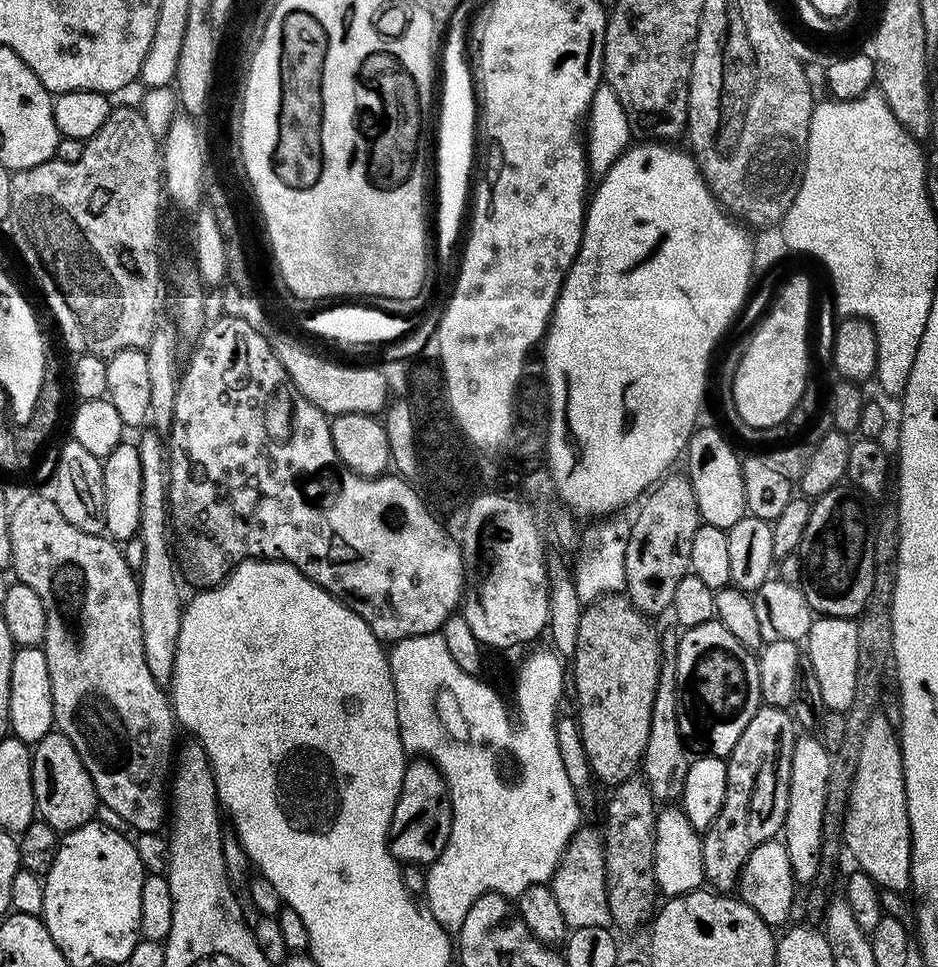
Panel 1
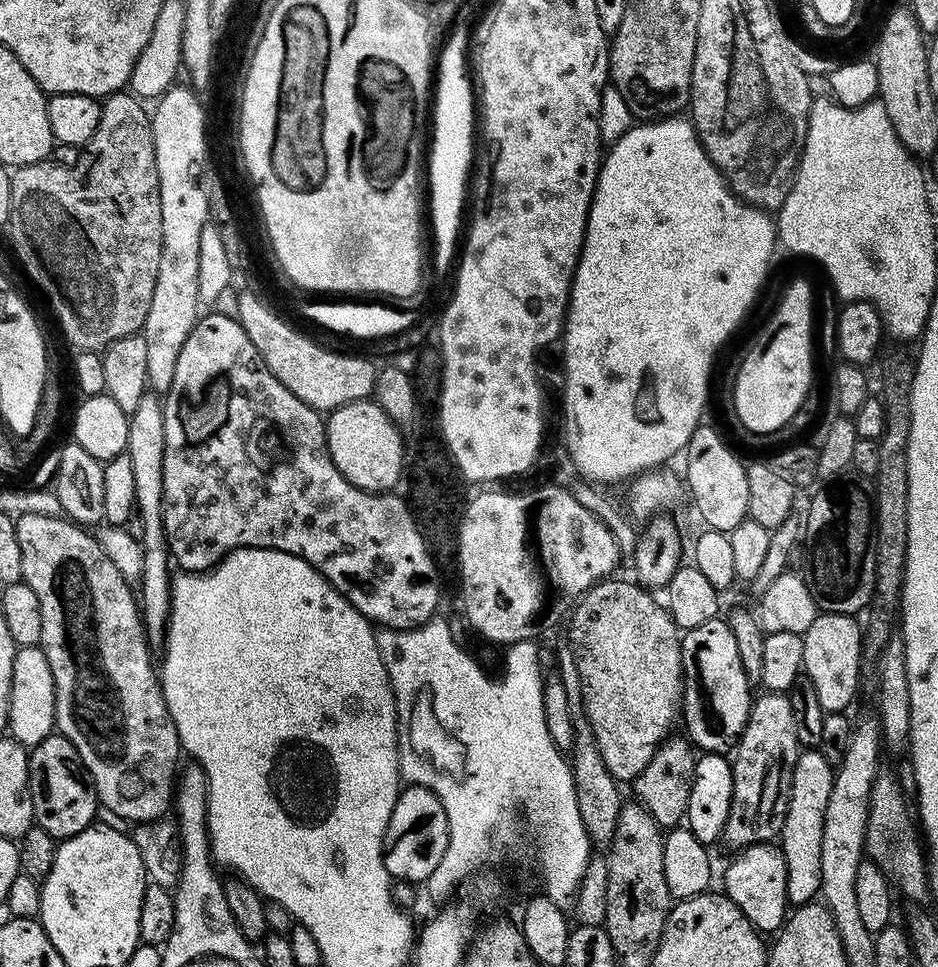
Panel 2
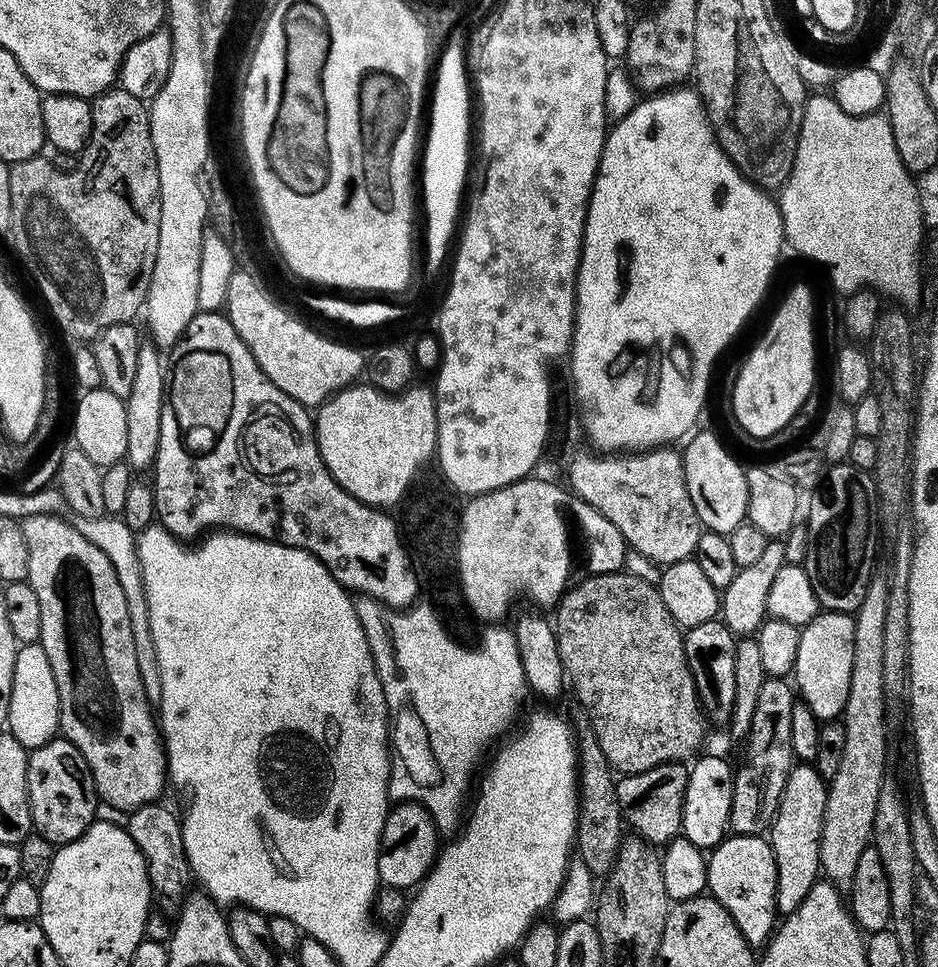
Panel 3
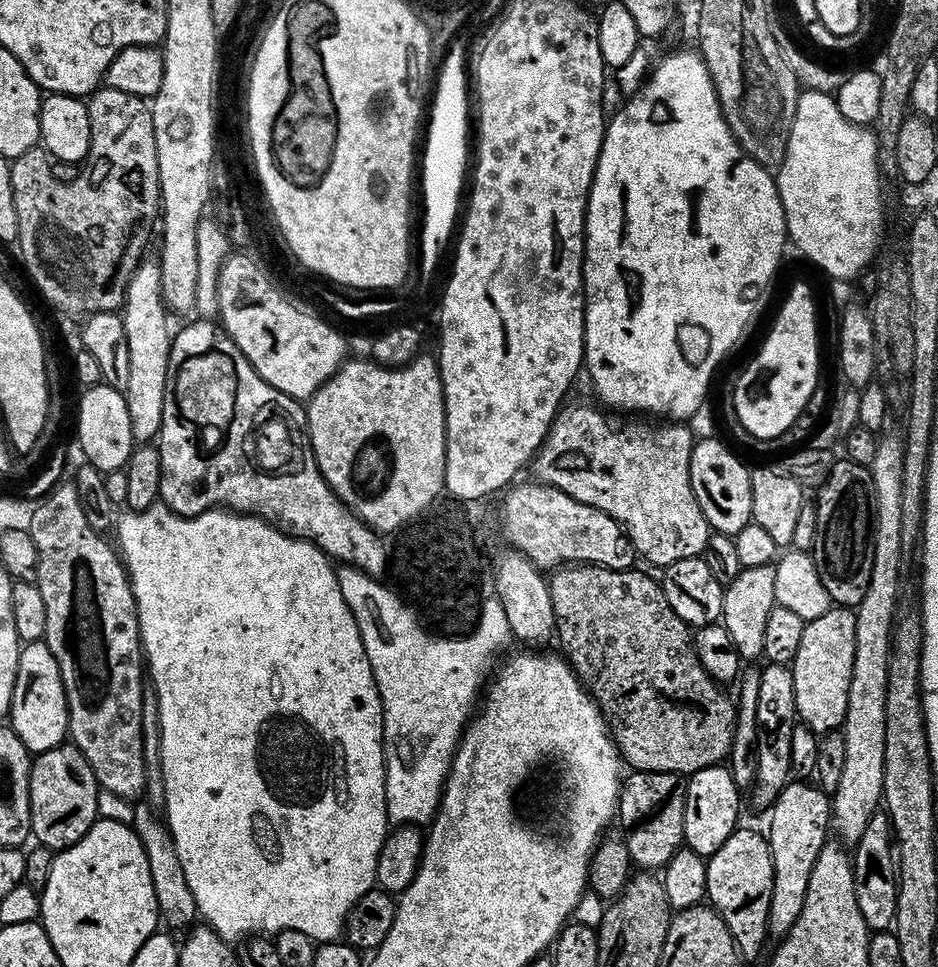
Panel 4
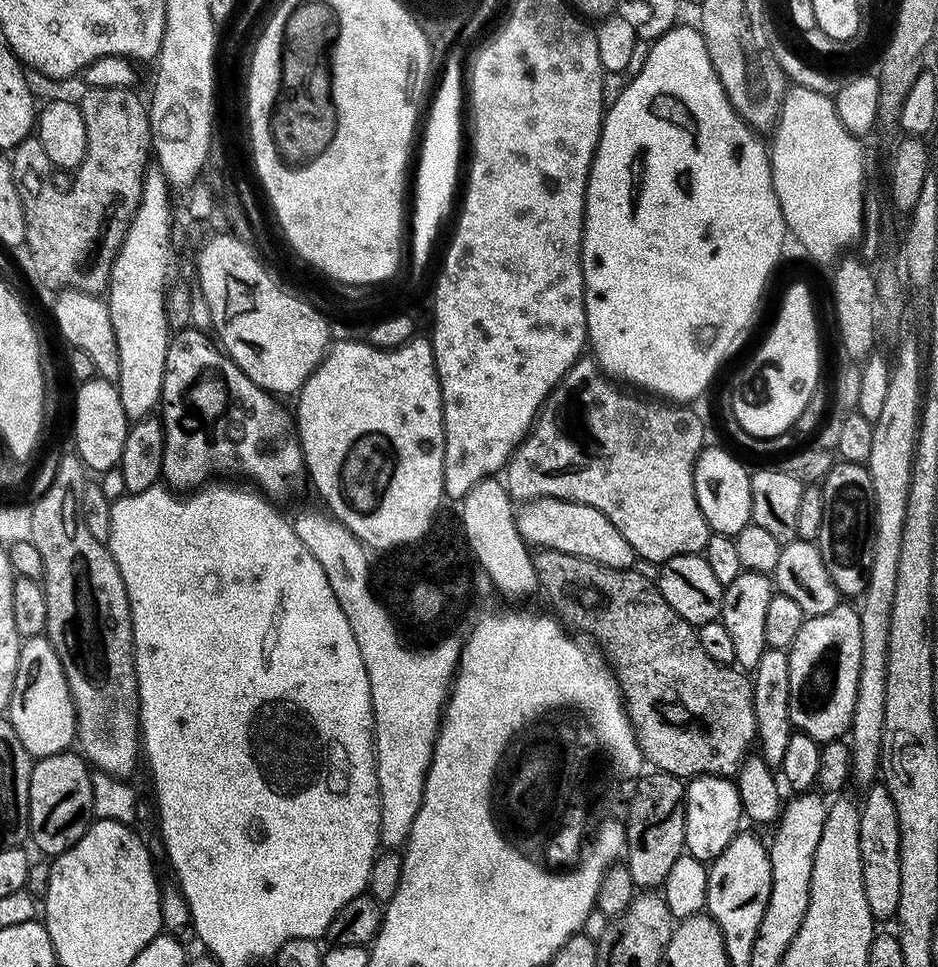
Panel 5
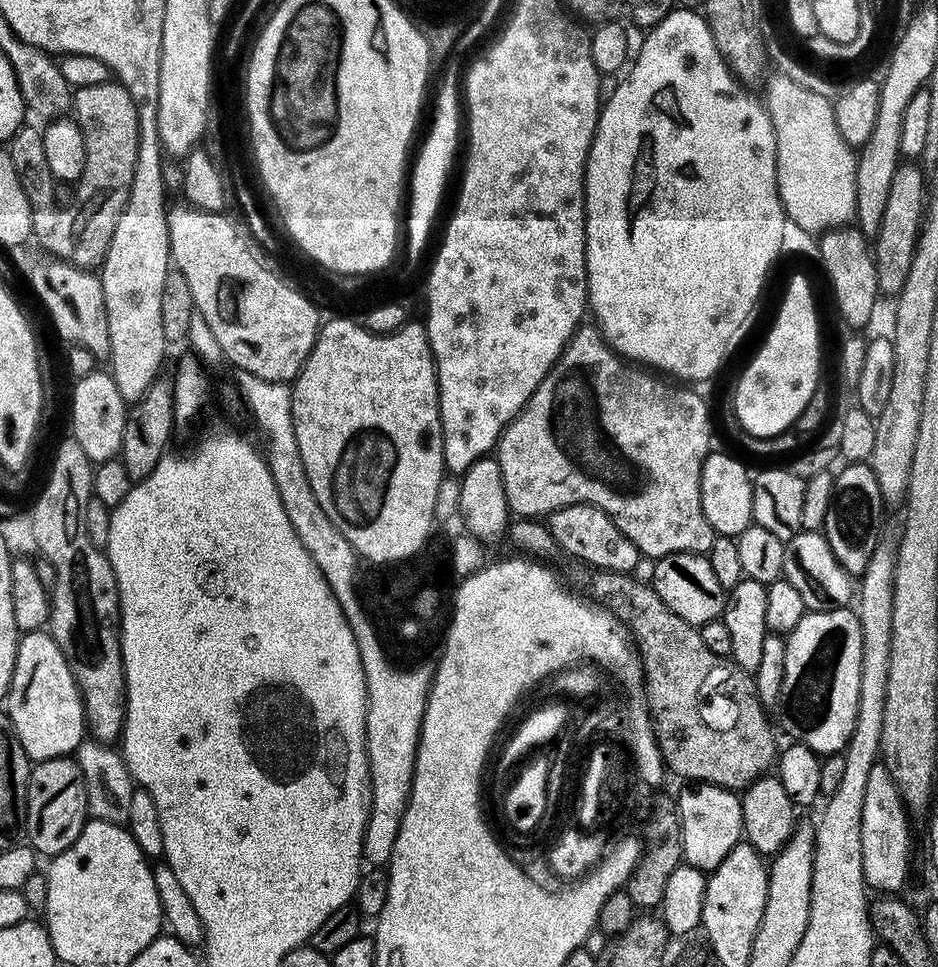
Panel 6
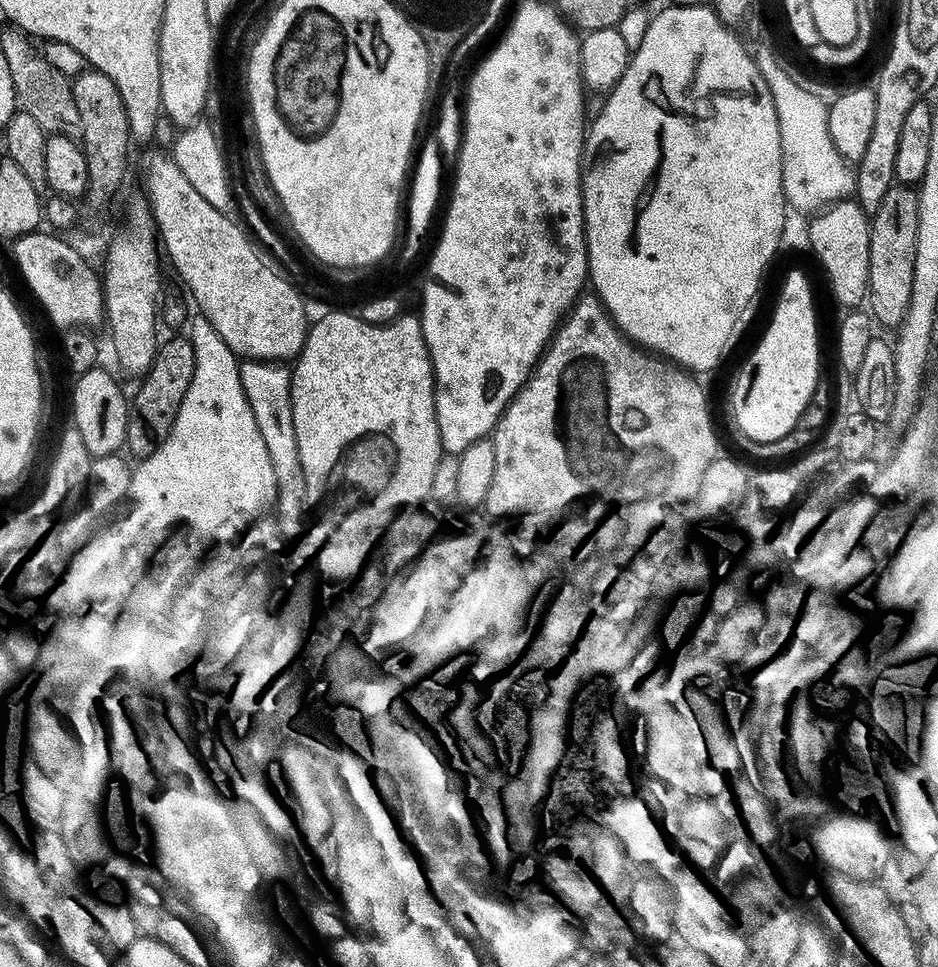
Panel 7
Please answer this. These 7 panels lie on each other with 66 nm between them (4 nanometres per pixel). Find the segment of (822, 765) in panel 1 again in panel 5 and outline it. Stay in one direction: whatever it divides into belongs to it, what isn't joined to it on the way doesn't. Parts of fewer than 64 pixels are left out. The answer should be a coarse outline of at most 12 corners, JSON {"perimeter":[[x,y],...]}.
{"perimeter":[[783,805],[768,844],[770,902],[759,943],[783,950],[810,906],[814,850],[829,805]]}

